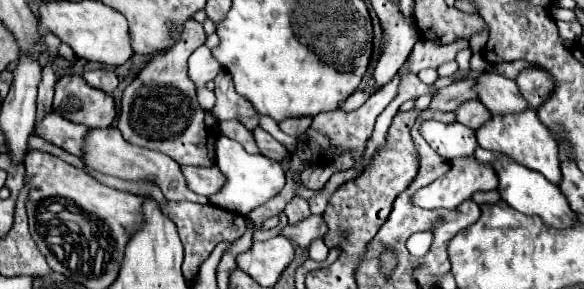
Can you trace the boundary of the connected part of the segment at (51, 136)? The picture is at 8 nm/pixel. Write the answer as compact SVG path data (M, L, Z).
M48 113L38 125L36 125L36 135L40 135L42 139L50 141L52 145L76 155L76 157L84 157L84 135L90 129L84 125L76 125L64 117L60 117L58 113Z

